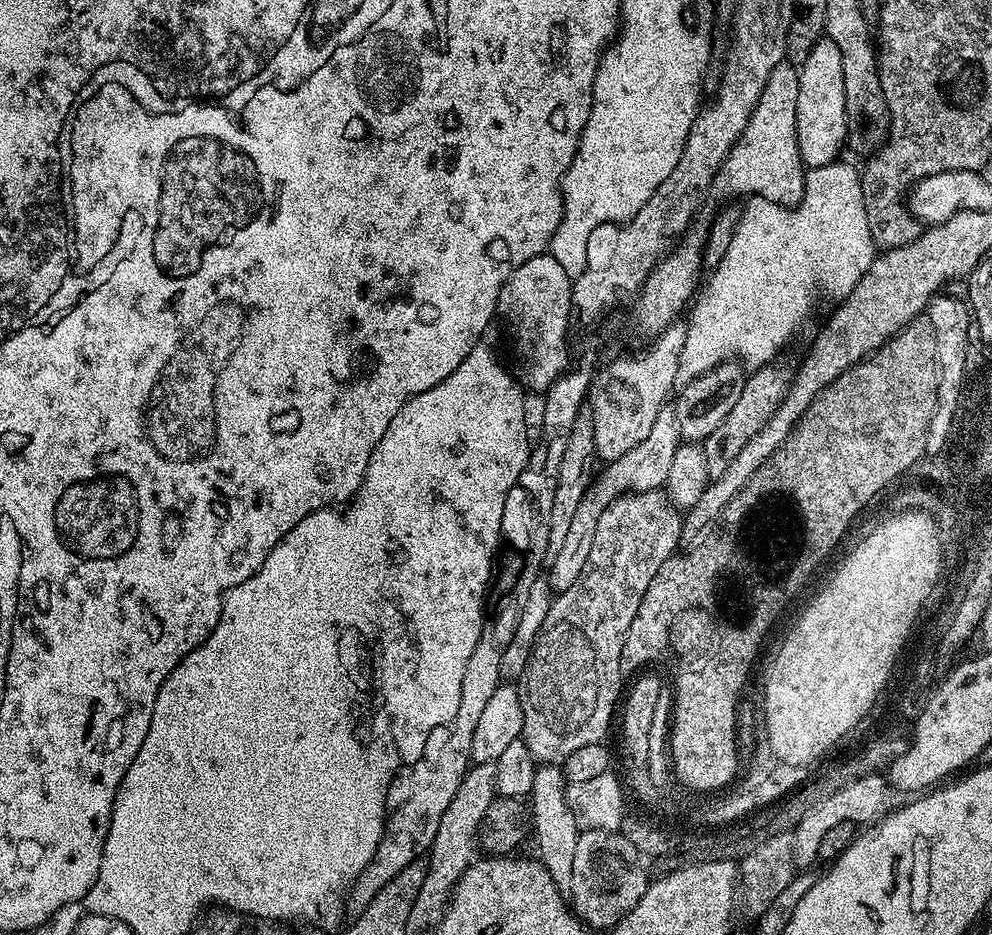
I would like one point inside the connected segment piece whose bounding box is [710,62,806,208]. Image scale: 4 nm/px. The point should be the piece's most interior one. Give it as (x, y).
(765, 160)

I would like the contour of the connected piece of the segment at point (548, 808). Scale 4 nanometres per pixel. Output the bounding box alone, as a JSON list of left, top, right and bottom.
[530,764,582,894]

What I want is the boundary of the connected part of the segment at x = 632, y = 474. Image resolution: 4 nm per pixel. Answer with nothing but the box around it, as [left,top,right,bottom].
[546,406,682,593]

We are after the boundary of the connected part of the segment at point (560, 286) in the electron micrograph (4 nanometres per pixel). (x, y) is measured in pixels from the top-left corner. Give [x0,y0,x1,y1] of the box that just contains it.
[496,256,573,393]

